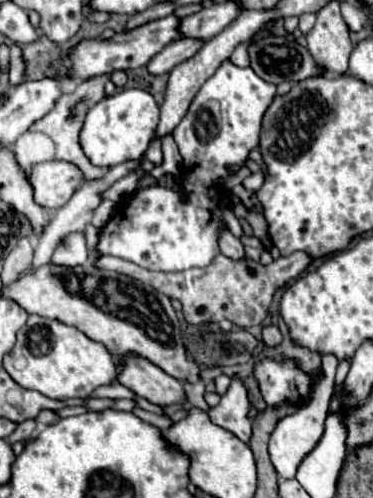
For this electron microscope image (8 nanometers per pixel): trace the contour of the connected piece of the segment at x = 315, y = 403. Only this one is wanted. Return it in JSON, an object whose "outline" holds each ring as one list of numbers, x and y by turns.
{"outline":[[326,354,321,357,324,378,319,386,315,386,311,390,309,402,305,406,301,406,297,412,287,414,285,418,281,418,271,434,271,442,269,442,269,456,271,462,277,470,277,474,281,478,295,478,295,472,299,468,299,464,303,462,303,458,319,444,323,432,325,432,325,418,327,418,327,406,329,406,329,398,333,393,334,380,339,361,333,354]]}

